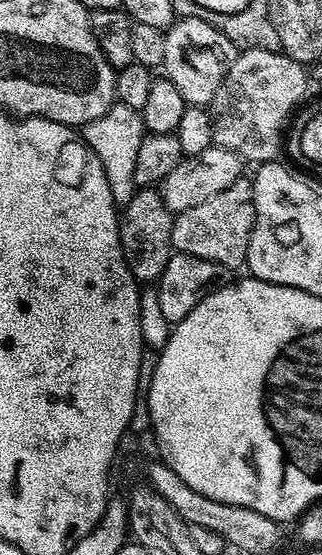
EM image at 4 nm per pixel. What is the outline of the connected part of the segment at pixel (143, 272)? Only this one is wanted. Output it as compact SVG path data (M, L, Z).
M144 186L136 191L127 204L122 208L122 219L120 221L120 243L124 246L124 254L128 261L128 268L133 276L140 282L156 282L160 279L163 270L166 269L168 259L172 257L172 221L174 213L168 208L164 201L163 191L152 186Z

